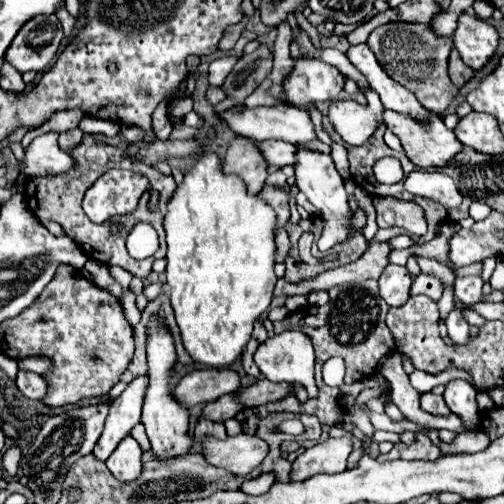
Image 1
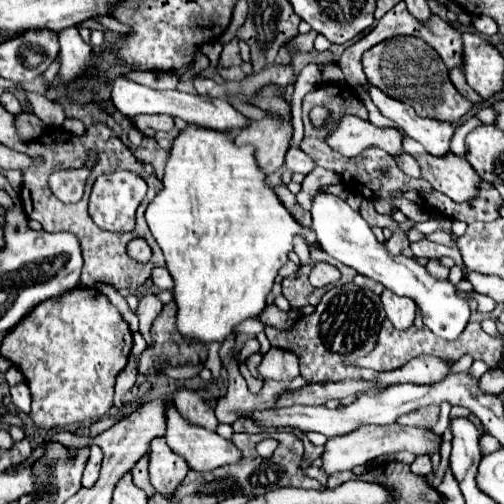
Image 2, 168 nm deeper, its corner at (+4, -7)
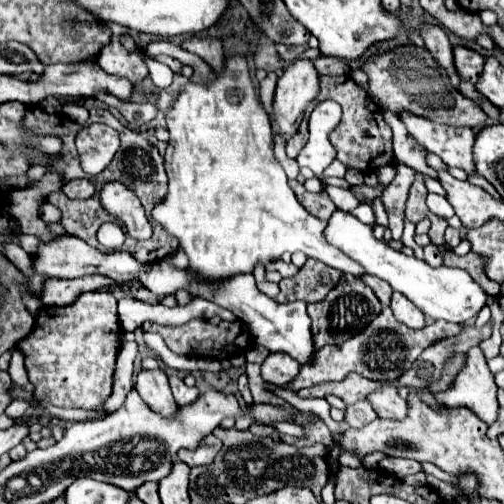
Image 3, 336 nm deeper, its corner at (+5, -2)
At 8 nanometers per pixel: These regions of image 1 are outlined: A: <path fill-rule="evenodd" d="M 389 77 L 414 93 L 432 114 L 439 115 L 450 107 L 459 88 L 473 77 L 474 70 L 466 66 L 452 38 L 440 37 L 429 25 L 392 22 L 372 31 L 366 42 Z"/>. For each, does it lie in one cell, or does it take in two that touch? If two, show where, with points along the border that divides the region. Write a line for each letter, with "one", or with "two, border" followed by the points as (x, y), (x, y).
A: two, border (453, 47), (448, 55), (448, 75), (458, 88)

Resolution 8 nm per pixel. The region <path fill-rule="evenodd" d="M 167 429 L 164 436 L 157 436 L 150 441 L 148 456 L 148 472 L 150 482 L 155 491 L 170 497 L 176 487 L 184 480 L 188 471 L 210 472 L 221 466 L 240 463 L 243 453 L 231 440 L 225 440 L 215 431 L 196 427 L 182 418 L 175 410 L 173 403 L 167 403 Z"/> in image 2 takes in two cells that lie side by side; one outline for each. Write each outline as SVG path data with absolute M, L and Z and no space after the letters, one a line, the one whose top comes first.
M172 402L167 403L167 407L167 429L164 434L166 443L172 451L185 458L191 470L201 473L210 472L221 466L240 463L240 460L243 459L243 453L231 440L225 440L215 431L208 431L205 428L196 427L188 423L175 410Z
M157 436L150 441L147 456L152 487L159 494L170 497L190 471L188 462L168 447L164 436Z

